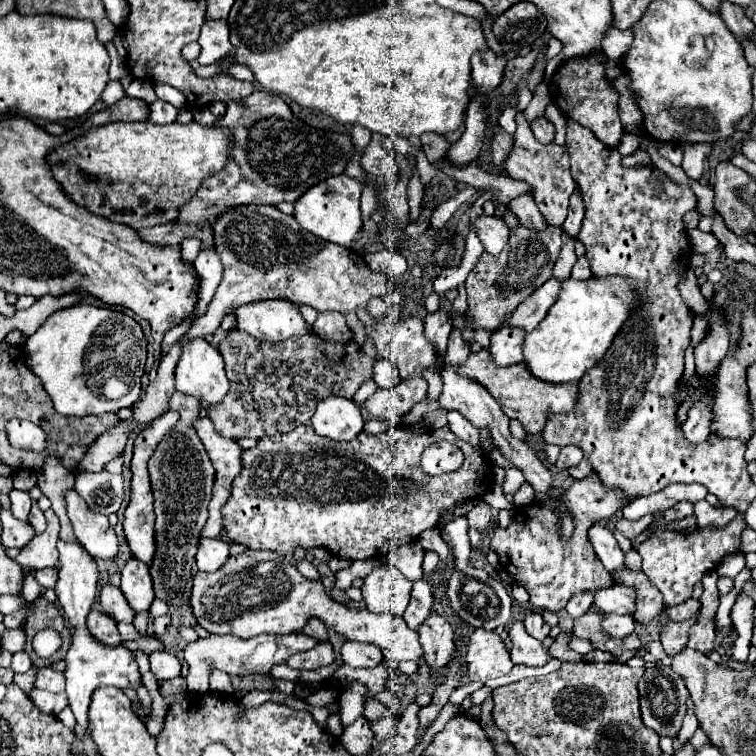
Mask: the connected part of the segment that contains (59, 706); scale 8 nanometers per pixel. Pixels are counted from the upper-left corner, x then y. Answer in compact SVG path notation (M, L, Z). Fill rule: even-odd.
M32 689L28 693L28 697L34 701L34 705L42 713L48 713L48 715L58 715L68 705L68 695L64 691L48 693L48 691L40 691L40 689Z

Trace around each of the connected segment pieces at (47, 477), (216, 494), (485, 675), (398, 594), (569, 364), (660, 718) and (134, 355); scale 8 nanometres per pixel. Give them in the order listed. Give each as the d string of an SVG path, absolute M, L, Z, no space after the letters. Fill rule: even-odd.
M46 459L46 463L38 471L38 485L42 493L52 501L52 511L60 519L62 525L60 539L78 543L78 539L74 539L74 531L70 527L70 519L66 515L66 503L64 503L64 491L74 487L74 473L66 471L66 467L58 463L58 459Z
M208 417L196 419L194 429L216 469L212 499L208 507L208 521L202 529L200 537L218 537L222 533L222 513L220 507L226 503L226 497L230 495L230 485L234 477L242 469L242 449L234 439L226 439L216 433L212 421Z
M476 629L466 647L466 669L468 669L468 679L470 681L486 681L494 677L508 675L512 669L510 653L506 651L502 639L492 631L486 629Z
M382 565L374 569L362 585L364 603L370 613L402 615L408 607L410 591L412 581L406 579L394 565Z
M592 277L588 281L566 279L546 319L542 319L532 333L526 333L522 349L526 369L546 383L580 381L584 371L604 357L614 335L636 307L636 299L630 279L624 277Z
M656 665L652 669L646 669L644 677L638 683L640 689L640 713L642 713L642 723L656 731L660 737L676 737L682 719L686 715L686 699L688 699L688 689L678 673L674 673L668 665Z
M78 303L52 313L46 323L26 339L26 365L42 379L54 409L60 415L116 413L140 399L140 377L146 365L146 339L142 327L118 311Z

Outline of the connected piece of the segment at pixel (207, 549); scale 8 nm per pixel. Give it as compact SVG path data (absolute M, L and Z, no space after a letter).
M202 539L202 549L198 551L198 569L212 573L218 571L228 559L228 543L220 539Z

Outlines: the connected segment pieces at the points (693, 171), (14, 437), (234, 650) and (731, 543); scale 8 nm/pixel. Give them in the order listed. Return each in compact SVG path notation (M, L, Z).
M680 143L680 149L682 149L682 155L684 155L680 167L684 169L684 173L690 179L698 181L704 173L704 159L710 155L714 145L710 145L710 143L694 143L694 145Z
M10 419L6 423L6 433L8 433L8 439L14 447L30 449L36 453L40 453L46 447L46 433L30 421Z
M210 633L208 637L200 637L196 641L190 641L184 647L184 659L188 663L188 691L192 693L204 693L208 689L208 677L212 673L212 669L220 669L224 673L238 675L268 675L272 665L278 665L282 661L286 661L290 655L294 653L302 653L308 651L312 647L316 647L318 641L304 635L304 633L290 633L290 635L258 635L252 639L240 639L240 637L232 637L232 635L214 635Z
M736 515L724 529L696 529L686 533L676 531L660 531L654 535L654 539L646 539L638 553L642 557L642 571L648 575L648 579L660 589L664 595L666 605L680 605L692 595L692 587L696 581L704 577L704 573L716 569L728 553L740 551L740 535L746 529L746 523L742 515Z

